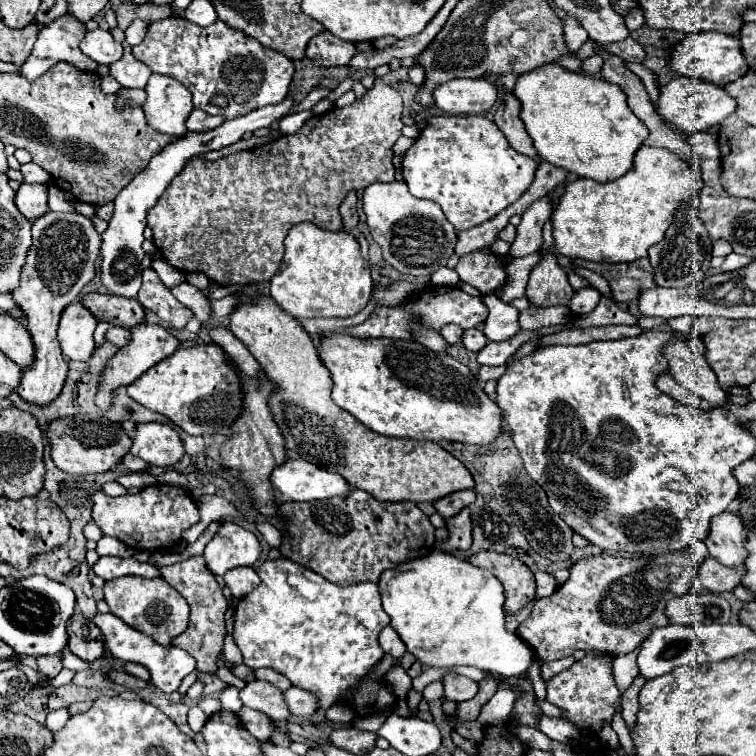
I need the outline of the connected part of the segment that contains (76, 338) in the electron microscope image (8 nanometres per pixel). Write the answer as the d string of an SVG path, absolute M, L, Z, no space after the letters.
M72 302L72 306L64 308L64 314L60 318L58 326L58 342L62 348L62 354L68 360L80 360L86 362L94 352L94 328L96 318L88 308L84 308L80 302Z

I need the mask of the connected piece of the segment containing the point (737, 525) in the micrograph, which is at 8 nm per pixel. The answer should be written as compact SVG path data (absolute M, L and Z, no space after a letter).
M724 512L712 518L712 532L704 542L708 546L710 556L722 562L724 566L734 568L744 564L748 558L748 550L744 546L746 526L732 512Z

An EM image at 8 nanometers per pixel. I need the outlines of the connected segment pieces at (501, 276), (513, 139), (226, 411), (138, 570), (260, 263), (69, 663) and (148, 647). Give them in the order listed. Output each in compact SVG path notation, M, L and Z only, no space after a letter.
M482 252L466 254L460 258L456 272L462 282L472 284L482 294L490 294L506 282L504 264L496 254L482 254Z
M508 90L506 96L504 96L504 100L502 100L502 106L494 114L494 122L504 132L504 136L508 138L508 142L514 146L516 152L528 154L530 158L536 158L536 150L534 150L532 140L528 138L528 134L524 130L524 122L520 118L520 108L522 106L516 100L514 92Z
M198 344L192 348L178 348L172 356L160 360L152 370L146 370L136 382L128 386L128 394L140 402L142 406L170 418L174 424L178 424L184 432L194 436L206 436L206 434L228 434L228 426L234 424L234 420L244 410L244 390L240 376L236 368L230 362L230 356L224 352L218 344Z
M100 556L98 562L92 566L92 572L106 582L120 578L120 576L128 576L128 574L144 576L144 578L160 576L154 564L138 562L136 558L118 558L118 556Z
M376 80L374 88L360 102L356 100L352 106L318 114L294 134L284 134L256 150L240 150L216 162L192 158L158 198L156 206L148 210L154 244L174 268L202 270L224 286L268 282L282 262L284 238L292 226L310 222L324 230L340 230L342 216L338 206L350 190L394 180L392 144L402 136L402 126L402 98L398 90Z
M68 649L64 651L62 664L64 665L64 668L70 669L75 672L88 670L90 665L89 663L80 660L80 658L72 654Z
M108 612L108 614L98 614L98 616L94 618L94 624L102 630L106 648L108 648L118 660L136 662L136 664L142 664L144 668L148 668L148 672L150 672L150 682L152 682L156 688L164 690L164 692L174 692L174 690L180 686L182 678L188 676L190 672L194 672L194 668L196 668L194 658L188 656L186 650L174 648L174 646L162 646L162 644L158 644L156 640L148 638L146 634L142 634L142 632L130 628L126 622L118 620L118 618L116 618L114 614L110 614L110 612Z

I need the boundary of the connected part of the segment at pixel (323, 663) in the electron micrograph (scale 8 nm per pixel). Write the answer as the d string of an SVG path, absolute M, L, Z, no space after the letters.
M288 558L266 560L256 572L260 576L260 586L240 598L234 622L234 640L242 650L246 666L250 666L252 670L266 666L284 674L288 680L292 680L294 686L318 694L320 706L324 710L340 700L348 700L358 714L376 714L394 706L396 698L382 678L356 688L358 682L384 656L384 650L378 644L378 634L384 626L388 626L388 614L384 614L380 606L378 584L360 582L342 588Z

